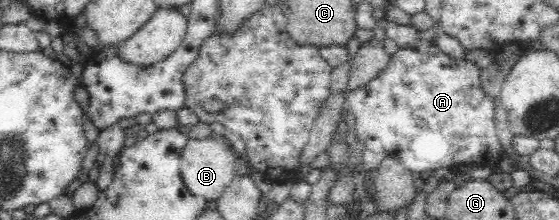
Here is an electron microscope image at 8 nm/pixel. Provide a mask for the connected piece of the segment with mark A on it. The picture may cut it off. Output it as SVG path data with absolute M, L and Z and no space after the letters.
M417 41L411 48L404 48L398 50L395 55L390 57L387 67L385 67L379 75L373 77L371 81L367 84L353 89L349 95L346 97L345 109L350 111L351 114L355 116L355 128L362 141L363 147L363 159L365 161L365 170L367 176L371 176L375 173L379 163L387 154L397 154L401 161L404 163L404 167L413 171L435 171L435 169L442 170L451 169L453 167L460 167L463 165L473 166L489 166L493 169L494 166L498 165L498 162L503 159L505 151L503 149L503 144L499 140L499 136L496 132L495 125L495 108L494 100L486 95L486 92L480 84L479 78L480 68L477 65L471 63L471 61L466 61L466 59L455 61L448 56L445 56L439 47L429 41Z

